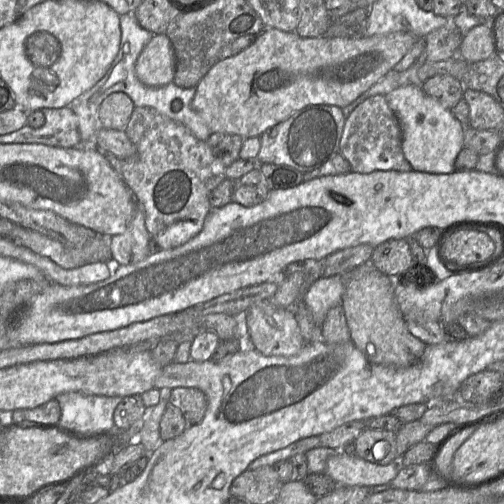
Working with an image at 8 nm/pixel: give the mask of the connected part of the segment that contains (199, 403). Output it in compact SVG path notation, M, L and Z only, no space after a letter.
M179 387L167 392L169 405L180 410L188 426L199 424L207 411L208 400L198 388Z

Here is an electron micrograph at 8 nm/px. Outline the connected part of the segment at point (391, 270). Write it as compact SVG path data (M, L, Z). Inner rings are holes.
M393 239L374 247L370 263L391 278L400 278L413 265L408 239Z

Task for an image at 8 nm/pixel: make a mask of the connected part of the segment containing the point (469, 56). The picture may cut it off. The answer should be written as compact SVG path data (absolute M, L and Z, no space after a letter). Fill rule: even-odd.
M490 21L477 25L463 34L457 56L468 63L475 63L494 55L496 46Z

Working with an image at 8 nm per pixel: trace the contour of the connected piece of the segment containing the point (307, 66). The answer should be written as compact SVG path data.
M265 28L255 41L234 56L218 61L197 84L192 108L202 117L211 133L259 137L270 127L294 112L313 105L340 108L350 105L362 93L381 80L420 40L408 32L363 36L359 38L304 38L295 32Z

